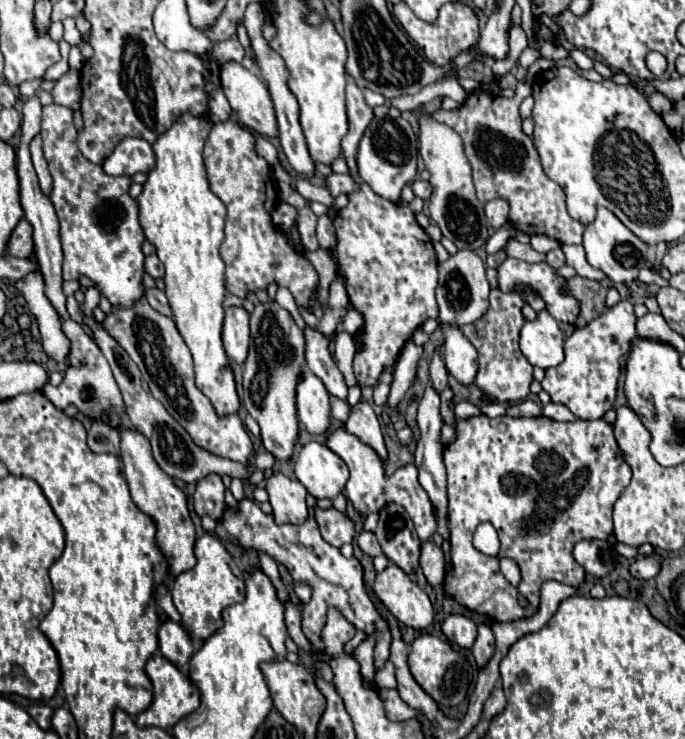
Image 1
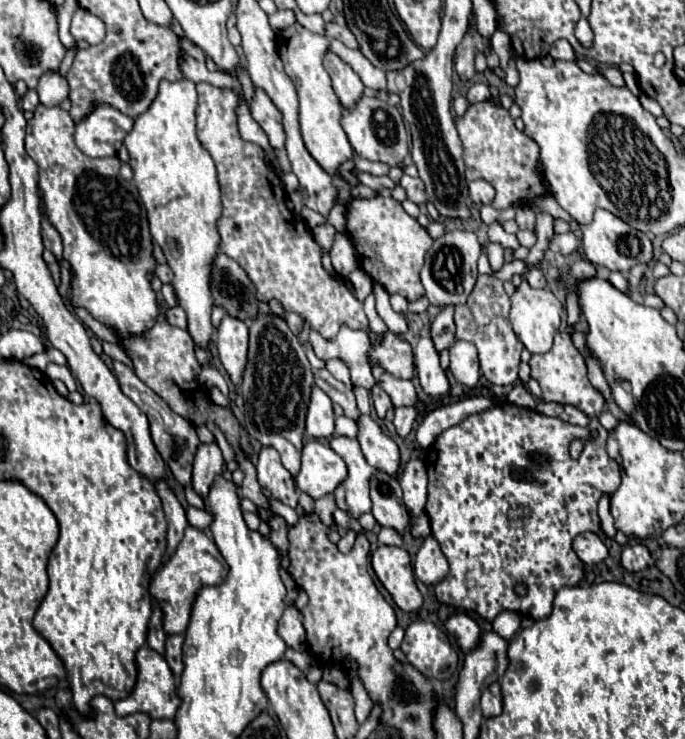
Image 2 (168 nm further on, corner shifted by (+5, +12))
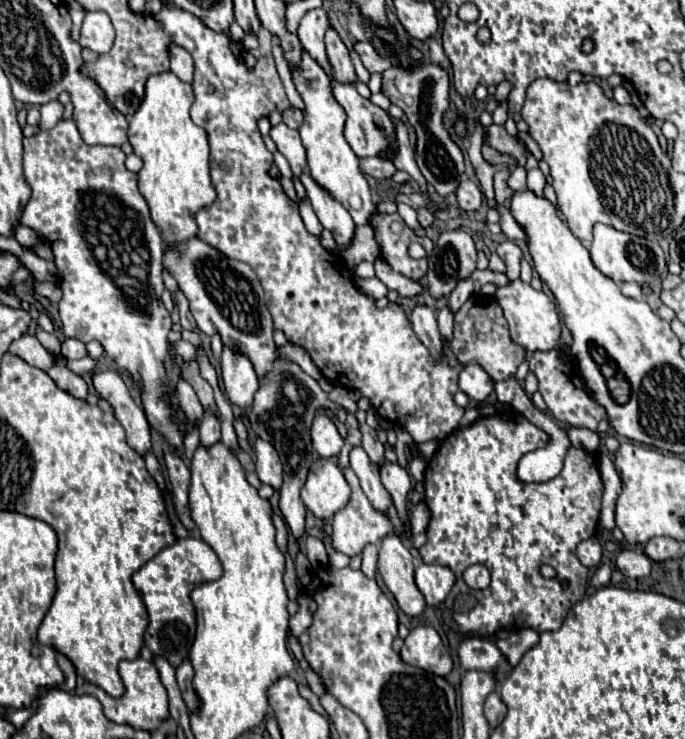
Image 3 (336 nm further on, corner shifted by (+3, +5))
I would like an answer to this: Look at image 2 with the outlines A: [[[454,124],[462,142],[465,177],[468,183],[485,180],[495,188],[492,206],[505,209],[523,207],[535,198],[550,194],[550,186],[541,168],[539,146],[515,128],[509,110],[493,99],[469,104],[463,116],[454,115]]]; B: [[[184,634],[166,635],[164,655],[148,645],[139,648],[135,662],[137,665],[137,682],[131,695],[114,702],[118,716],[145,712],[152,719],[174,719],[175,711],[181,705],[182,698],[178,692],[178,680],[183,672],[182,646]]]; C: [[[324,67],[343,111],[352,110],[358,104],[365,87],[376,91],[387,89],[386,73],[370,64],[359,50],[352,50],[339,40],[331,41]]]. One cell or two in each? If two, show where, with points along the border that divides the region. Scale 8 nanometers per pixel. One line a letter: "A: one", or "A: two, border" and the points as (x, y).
A: one
B: two, border (164, 655), (168, 667), (177, 680)
C: two, border (330, 51), (333, 51), (365, 86)

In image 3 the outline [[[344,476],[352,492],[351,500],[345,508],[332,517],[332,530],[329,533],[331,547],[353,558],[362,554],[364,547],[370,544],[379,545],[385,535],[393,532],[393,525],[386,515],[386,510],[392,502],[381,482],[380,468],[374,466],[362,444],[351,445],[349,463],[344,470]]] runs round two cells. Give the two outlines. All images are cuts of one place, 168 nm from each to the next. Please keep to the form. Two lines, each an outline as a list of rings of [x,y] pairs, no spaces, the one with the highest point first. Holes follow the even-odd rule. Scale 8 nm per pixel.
[[[362,444],[351,445],[348,466],[351,466],[354,474],[357,475],[361,490],[373,508],[377,508],[378,511],[386,514],[386,510],[392,502],[390,502],[389,495],[386,494],[383,482],[381,482],[380,468],[374,466]]]
[[[351,466],[345,468],[344,476],[352,492],[351,500],[345,508],[332,517],[332,530],[329,533],[331,535],[331,547],[335,551],[340,551],[348,555],[349,558],[353,558],[362,554],[364,547],[370,544],[379,545],[385,535],[393,532],[393,525],[386,514],[378,511],[377,508],[373,508],[365,493],[361,490],[360,482],[358,482],[357,475],[354,474]]]

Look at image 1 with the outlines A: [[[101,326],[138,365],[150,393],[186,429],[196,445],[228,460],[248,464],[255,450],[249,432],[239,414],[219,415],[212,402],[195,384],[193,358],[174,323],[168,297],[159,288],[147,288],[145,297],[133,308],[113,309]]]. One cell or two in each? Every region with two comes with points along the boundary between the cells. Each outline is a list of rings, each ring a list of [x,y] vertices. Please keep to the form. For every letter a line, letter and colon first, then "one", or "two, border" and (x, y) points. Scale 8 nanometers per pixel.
A: two, border (145, 297), (157, 311), (172, 317)

